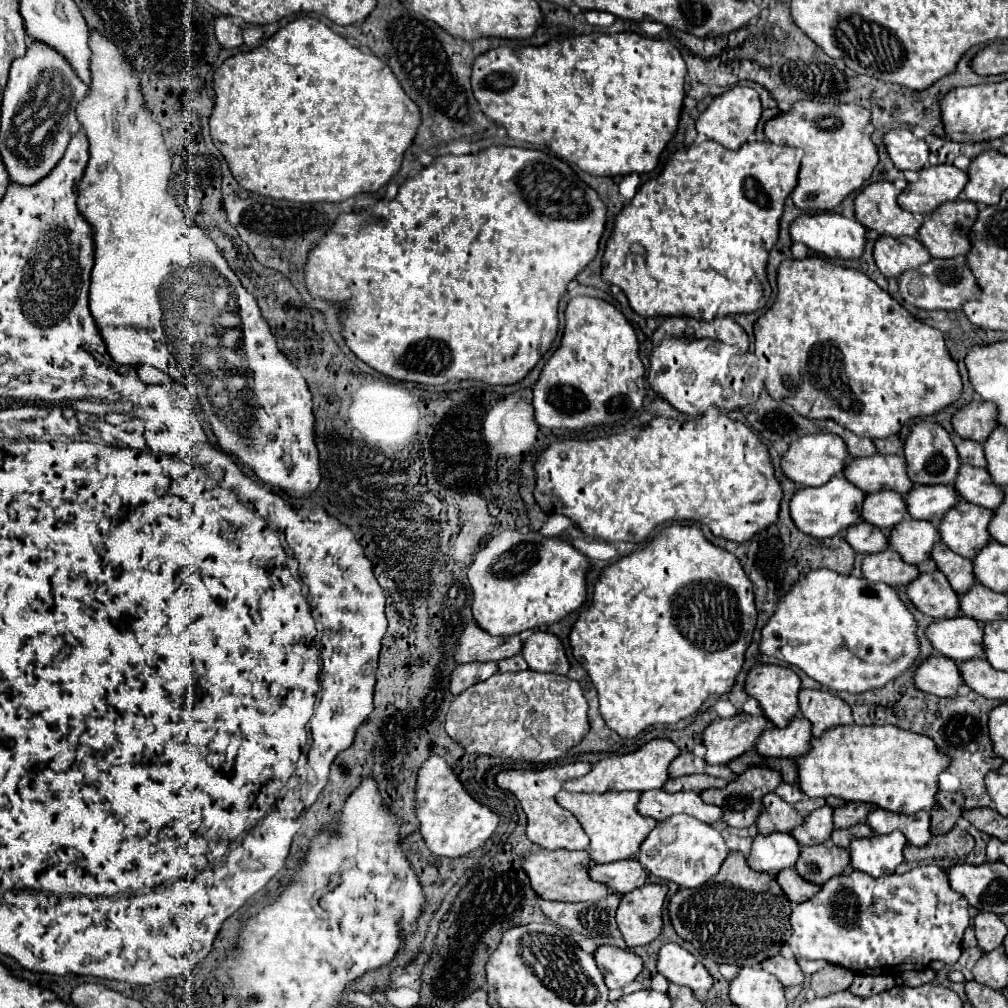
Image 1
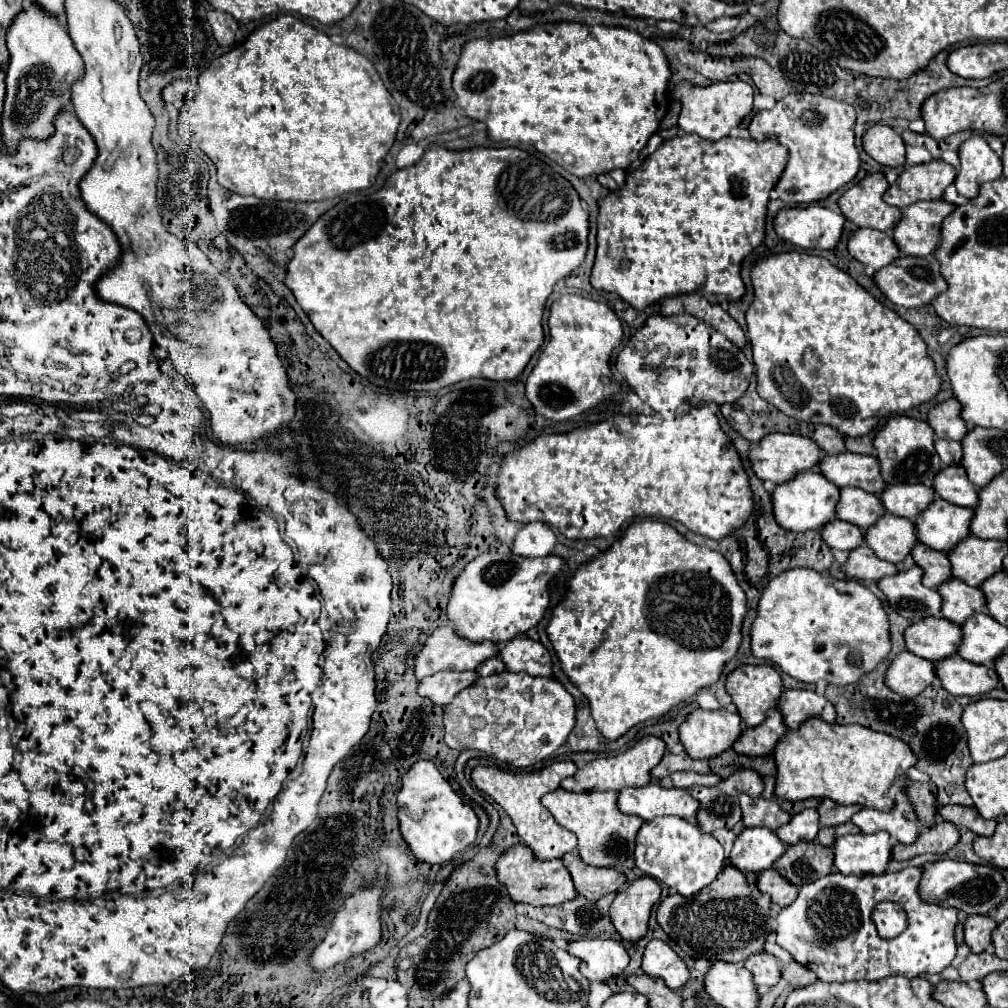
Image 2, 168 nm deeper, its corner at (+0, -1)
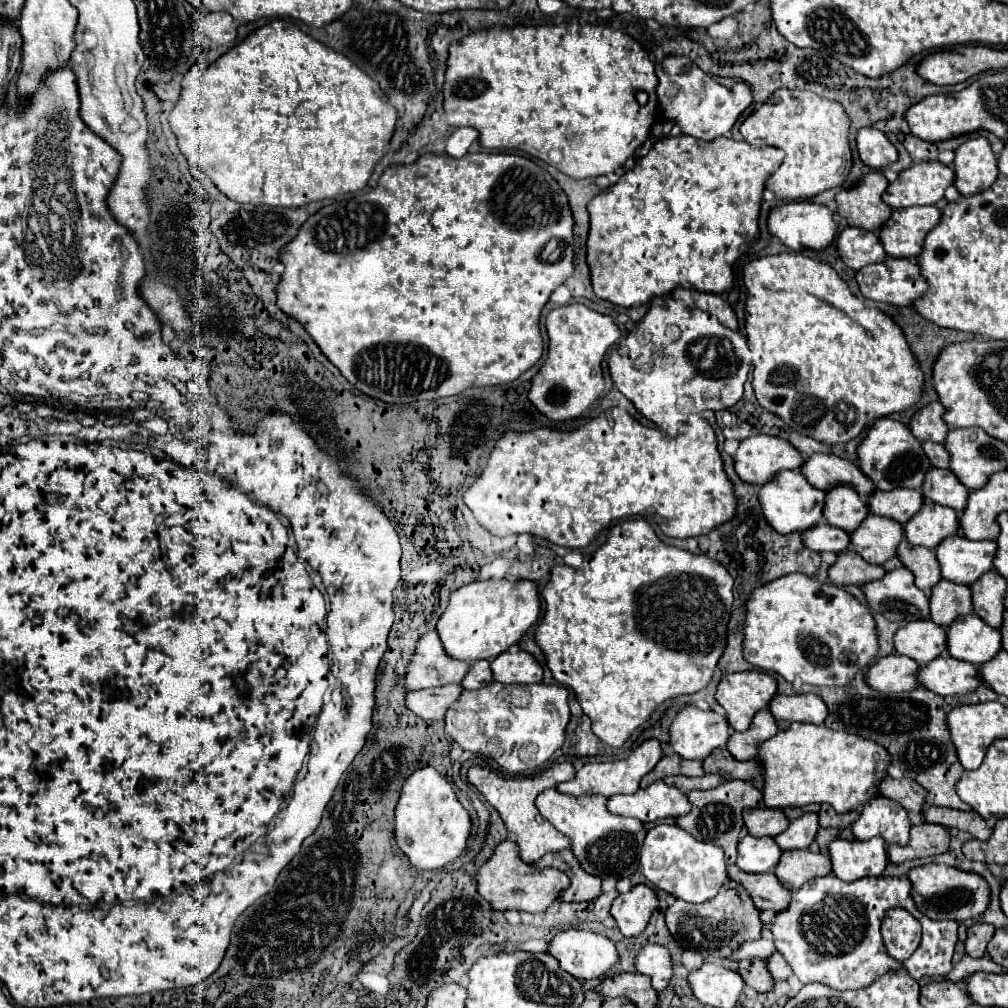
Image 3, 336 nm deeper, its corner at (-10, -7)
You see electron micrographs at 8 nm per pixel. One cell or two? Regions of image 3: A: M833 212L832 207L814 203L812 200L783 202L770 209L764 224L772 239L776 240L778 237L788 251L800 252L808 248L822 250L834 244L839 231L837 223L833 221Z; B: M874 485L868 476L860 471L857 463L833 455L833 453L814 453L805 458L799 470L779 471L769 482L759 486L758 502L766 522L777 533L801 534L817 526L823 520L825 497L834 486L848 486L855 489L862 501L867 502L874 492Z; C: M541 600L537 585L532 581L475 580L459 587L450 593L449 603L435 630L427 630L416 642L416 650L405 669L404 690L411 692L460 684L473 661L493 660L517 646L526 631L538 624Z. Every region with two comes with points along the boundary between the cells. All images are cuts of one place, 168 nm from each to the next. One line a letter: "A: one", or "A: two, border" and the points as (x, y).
A: one
B: two, border (798, 471), (811, 484), (825, 492)
C: two, border (435, 629), (443, 650), (452, 658), (465, 660), (469, 663)

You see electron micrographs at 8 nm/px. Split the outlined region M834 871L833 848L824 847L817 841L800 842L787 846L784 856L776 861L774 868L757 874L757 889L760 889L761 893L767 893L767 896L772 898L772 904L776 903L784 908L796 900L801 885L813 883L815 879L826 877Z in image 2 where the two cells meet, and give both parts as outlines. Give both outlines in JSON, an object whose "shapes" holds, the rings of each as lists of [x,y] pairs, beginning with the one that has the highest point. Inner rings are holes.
{"shapes":[[[[817,841],[800,842],[787,846],[784,856],[774,868],[796,886],[813,883],[835,871],[833,848],[824,847]]],[[[772,868],[757,874],[757,889],[761,893],[767,893],[772,898],[772,904],[784,908],[796,900],[800,886],[790,883],[785,877],[781,877],[777,868]]]]}

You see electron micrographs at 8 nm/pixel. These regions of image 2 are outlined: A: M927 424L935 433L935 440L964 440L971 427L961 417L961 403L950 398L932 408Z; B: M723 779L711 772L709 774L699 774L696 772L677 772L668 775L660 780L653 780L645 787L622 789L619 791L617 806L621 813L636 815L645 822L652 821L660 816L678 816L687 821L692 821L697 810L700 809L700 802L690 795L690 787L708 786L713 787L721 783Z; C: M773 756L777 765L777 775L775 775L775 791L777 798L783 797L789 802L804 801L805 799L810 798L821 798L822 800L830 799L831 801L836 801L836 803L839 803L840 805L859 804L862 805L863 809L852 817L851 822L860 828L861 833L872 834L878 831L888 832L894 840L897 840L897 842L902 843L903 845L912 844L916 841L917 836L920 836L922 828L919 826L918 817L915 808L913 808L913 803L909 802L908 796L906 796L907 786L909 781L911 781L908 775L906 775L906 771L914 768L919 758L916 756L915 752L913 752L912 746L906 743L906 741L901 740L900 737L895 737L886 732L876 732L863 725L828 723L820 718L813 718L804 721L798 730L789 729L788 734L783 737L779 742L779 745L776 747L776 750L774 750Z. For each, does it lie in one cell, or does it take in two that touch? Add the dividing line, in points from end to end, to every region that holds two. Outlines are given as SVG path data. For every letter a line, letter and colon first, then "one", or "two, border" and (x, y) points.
A: one
B: two, border (657, 780), (661, 786), (677, 786), (688, 790)
C: two, border (905, 796), (901, 796), (892, 808), (887, 811), (867, 806), (863, 808)

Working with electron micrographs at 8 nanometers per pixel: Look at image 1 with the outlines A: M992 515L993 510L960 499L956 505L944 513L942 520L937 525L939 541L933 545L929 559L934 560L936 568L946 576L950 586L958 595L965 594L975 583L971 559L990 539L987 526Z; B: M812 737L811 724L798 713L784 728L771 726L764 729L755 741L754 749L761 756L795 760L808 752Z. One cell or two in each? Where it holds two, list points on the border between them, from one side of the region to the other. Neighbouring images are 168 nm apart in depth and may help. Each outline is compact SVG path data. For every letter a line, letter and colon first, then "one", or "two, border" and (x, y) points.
A: two, border (939, 541), (959, 555), (964, 555), (970, 559)
B: one

